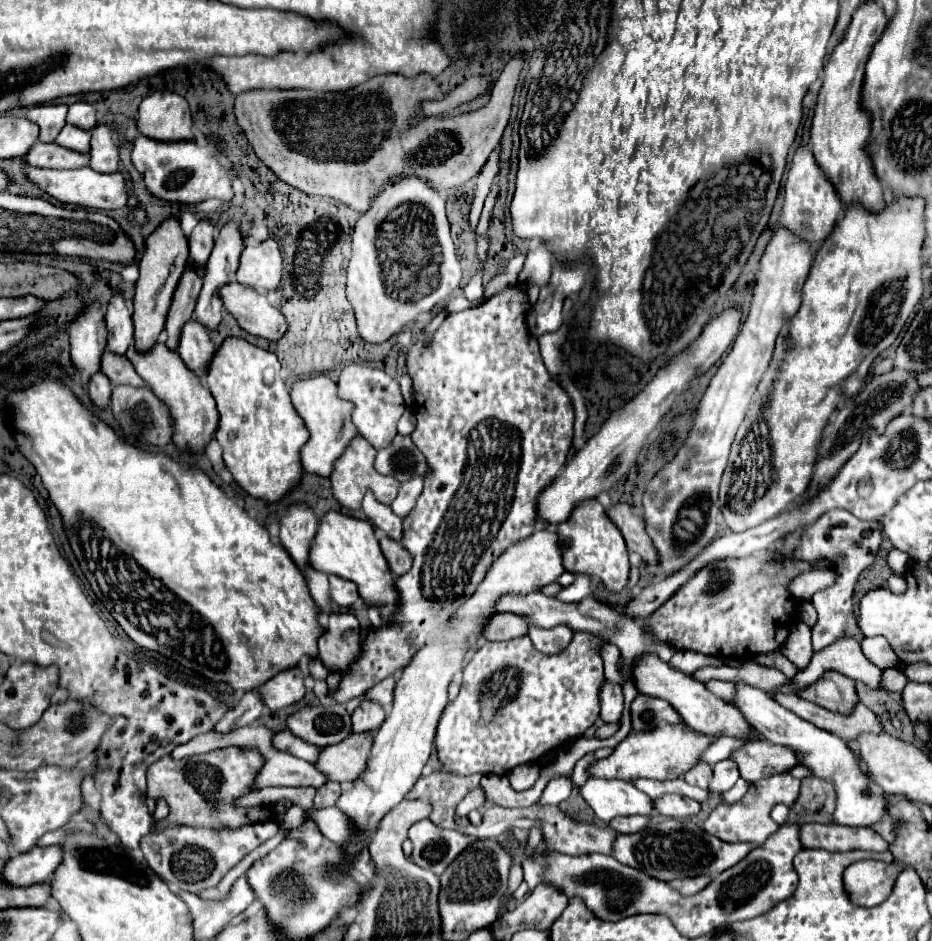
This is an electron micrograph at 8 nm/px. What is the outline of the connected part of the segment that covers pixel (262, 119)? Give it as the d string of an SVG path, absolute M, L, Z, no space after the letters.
M515 54L507 62L485 108L457 116L421 120L413 128L409 128L409 120L413 118L413 112L417 112L417 104L421 100L439 100L443 96L439 84L429 74L417 74L413 78L405 78L401 74L379 74L345 92L309 92L297 88L247 90L235 96L235 116L257 158L265 162L265 166L269 166L283 182L307 194L329 196L345 202L357 212L365 212L373 200L373 194L381 192L385 182L395 174L425 176L441 194L475 178L491 150L501 142L523 66L523 54Z

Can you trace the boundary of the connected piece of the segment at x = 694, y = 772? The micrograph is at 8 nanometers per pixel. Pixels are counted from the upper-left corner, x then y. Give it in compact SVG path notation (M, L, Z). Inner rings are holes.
M701 762L697 764L697 768L691 768L687 774L685 774L685 780L689 784L695 784L699 788L707 788L709 786L709 780L711 780L711 766L707 762Z

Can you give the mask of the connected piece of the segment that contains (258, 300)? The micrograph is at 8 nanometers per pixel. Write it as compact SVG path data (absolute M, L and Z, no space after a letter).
M233 282L221 288L221 298L225 298L225 308L235 316L239 326L253 336L279 340L289 328L285 316L253 288Z

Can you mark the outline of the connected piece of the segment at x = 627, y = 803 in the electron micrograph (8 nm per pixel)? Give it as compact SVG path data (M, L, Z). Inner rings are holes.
M591 776L585 782L585 786L579 788L579 794L603 822L611 822L617 816L631 816L631 814L649 816L653 810L653 802L649 796L633 788L631 782L617 778L607 780Z

